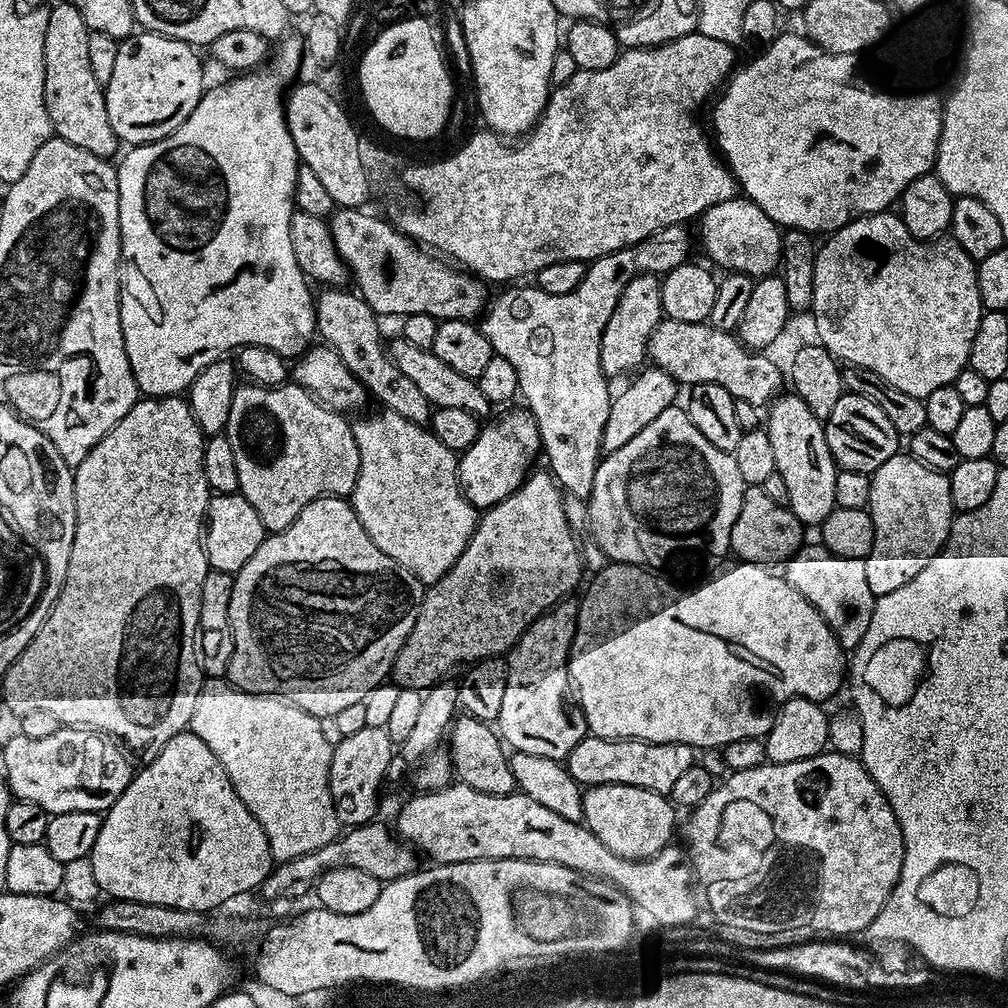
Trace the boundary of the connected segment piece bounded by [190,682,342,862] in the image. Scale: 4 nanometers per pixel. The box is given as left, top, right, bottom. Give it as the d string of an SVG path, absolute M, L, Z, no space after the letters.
M208 682L194 702L190 731L222 762L238 798L246 802L246 810L258 818L270 842L272 859L276 862L293 860L302 854L322 850L341 835L342 825L334 810L328 779L332 761L333 741L328 741L319 719L279 696L264 696L261 692L242 692L228 682Z

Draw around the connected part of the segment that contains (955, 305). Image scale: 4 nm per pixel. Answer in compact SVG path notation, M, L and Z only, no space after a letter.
M885 210L871 216L859 216L846 226L836 229L827 237L825 244L819 245L814 266L814 298L810 309L810 317L816 323L815 339L828 352L835 356L837 361L848 366L859 366L877 372L882 378L892 381L894 386L902 390L902 394L925 397L930 395L934 388L955 384L958 374L968 367L970 358L970 346L974 343L974 334L978 334L978 322L984 316L984 307L978 294L978 278L976 277L977 261L962 250L962 246L951 238L937 238L931 242L927 240L915 240L906 230L904 221L899 215Z

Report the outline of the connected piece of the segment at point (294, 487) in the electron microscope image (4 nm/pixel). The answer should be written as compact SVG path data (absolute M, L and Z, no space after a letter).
M285 382L277 388L263 388L261 384L241 383L234 390L230 402L230 418L223 435L234 450L234 463L238 469L239 495L245 496L258 510L269 533L289 528L302 509L323 496L351 497L360 473L358 442L352 433L352 424L341 413L322 406L304 388Z

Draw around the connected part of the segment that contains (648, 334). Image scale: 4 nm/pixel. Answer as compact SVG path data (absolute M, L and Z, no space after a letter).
M645 274L634 278L626 290L622 290L622 298L618 298L618 306L614 306L614 314L610 314L610 322L606 322L606 330L602 334L600 365L605 376L615 378L627 372L632 374L645 363L643 360L649 355L654 330L664 316L660 281L659 276Z

